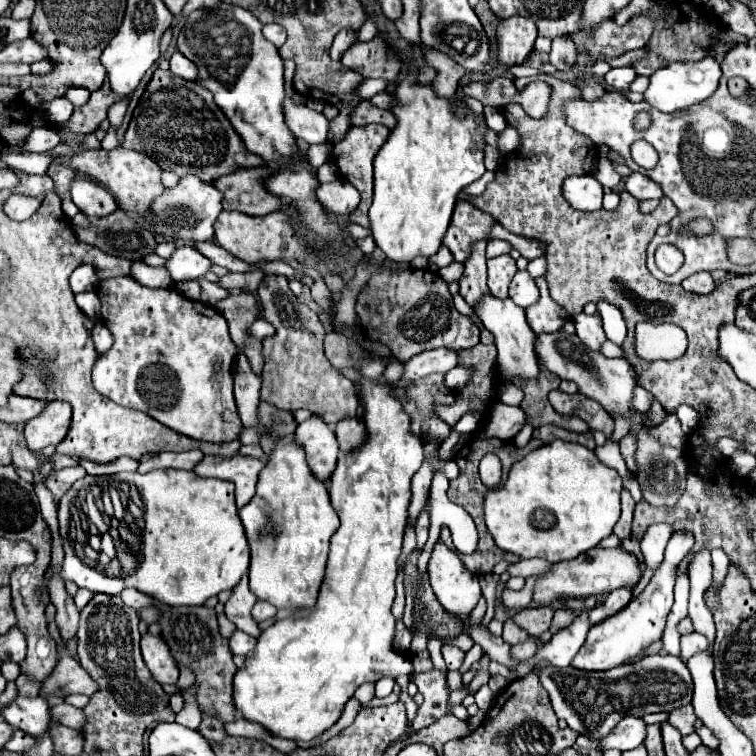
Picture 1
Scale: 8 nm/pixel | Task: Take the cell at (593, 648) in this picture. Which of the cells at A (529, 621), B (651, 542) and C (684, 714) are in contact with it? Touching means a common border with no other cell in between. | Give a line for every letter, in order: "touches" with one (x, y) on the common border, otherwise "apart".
A: apart
B: touches (664, 553)
C: apart

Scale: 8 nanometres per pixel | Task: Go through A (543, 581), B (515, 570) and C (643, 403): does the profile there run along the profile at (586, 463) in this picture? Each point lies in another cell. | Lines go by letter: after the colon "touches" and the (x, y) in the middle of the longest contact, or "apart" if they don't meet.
A: touches (576, 557)
B: touches (537, 557)
C: apart

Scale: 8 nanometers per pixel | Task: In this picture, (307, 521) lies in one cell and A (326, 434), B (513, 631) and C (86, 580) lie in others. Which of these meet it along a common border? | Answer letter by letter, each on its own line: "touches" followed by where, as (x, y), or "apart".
A: touches (307, 460)
B: apart
C: touches (245, 537)

